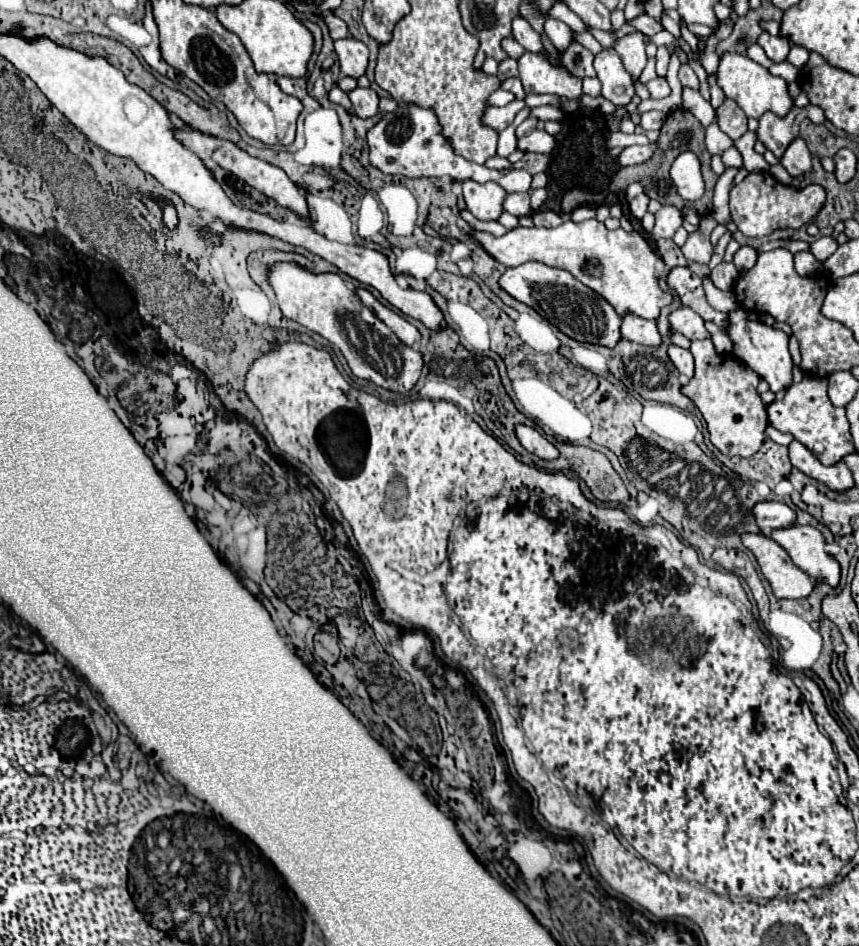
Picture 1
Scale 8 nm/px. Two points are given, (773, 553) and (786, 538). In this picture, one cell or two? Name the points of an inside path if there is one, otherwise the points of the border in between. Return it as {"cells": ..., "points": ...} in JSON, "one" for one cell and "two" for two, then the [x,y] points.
{"cells":"two","points":[[770,537],[782,549],[786,550],[790,559],[802,571],[805,571],[816,581]]}

